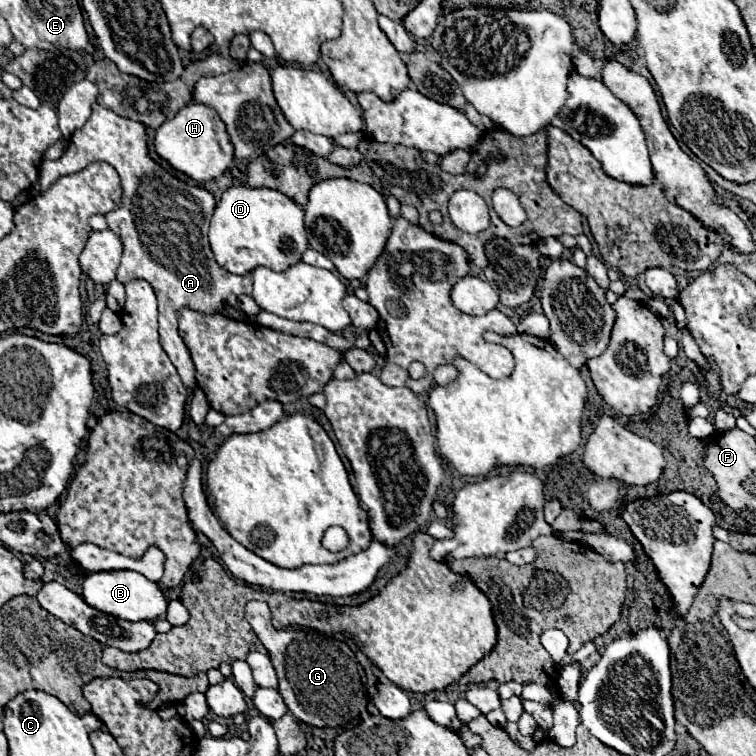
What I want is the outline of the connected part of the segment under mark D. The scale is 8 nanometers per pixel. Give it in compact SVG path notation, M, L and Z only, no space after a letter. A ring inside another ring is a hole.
M231 186L221 194L217 208L213 210L209 244L217 264L231 274L249 274L257 266L281 272L291 264L297 264L301 254L309 248L303 226L303 206L271 188Z

